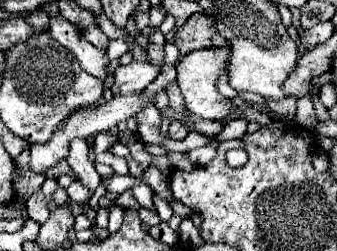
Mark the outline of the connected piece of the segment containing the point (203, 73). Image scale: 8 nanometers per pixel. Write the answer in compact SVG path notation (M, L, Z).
M205 48L205 50L195 50L189 52L187 56L183 56L177 64L177 84L181 88L183 100L185 100L185 108L201 118L207 120L223 120L227 118L229 110L233 108L231 100L223 98L217 92L217 78L223 70L227 70L227 62L229 62L229 50L227 48Z

